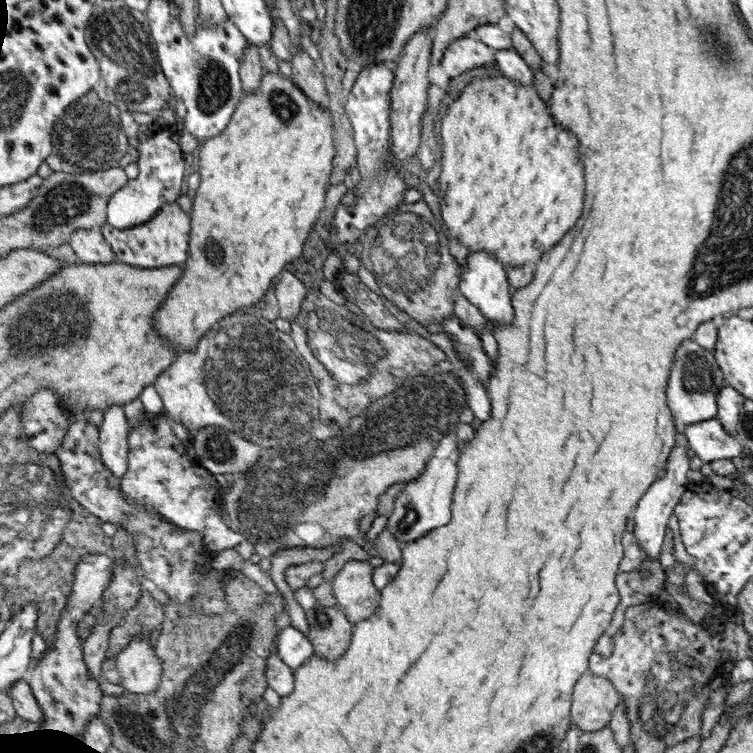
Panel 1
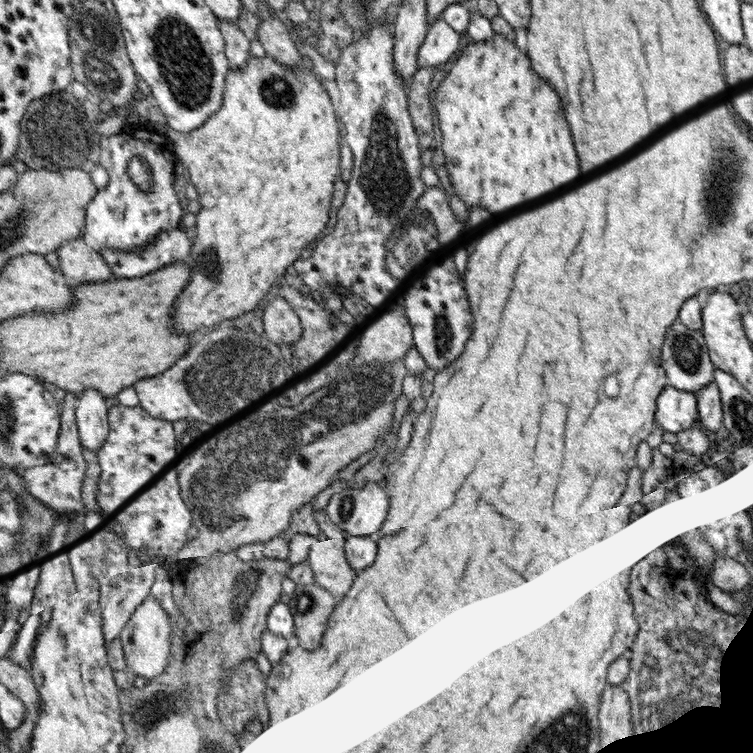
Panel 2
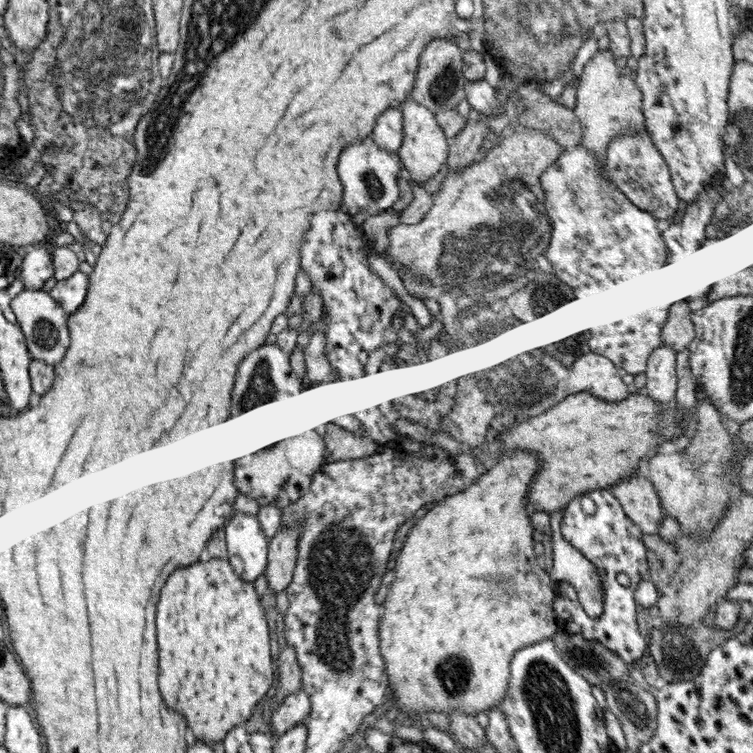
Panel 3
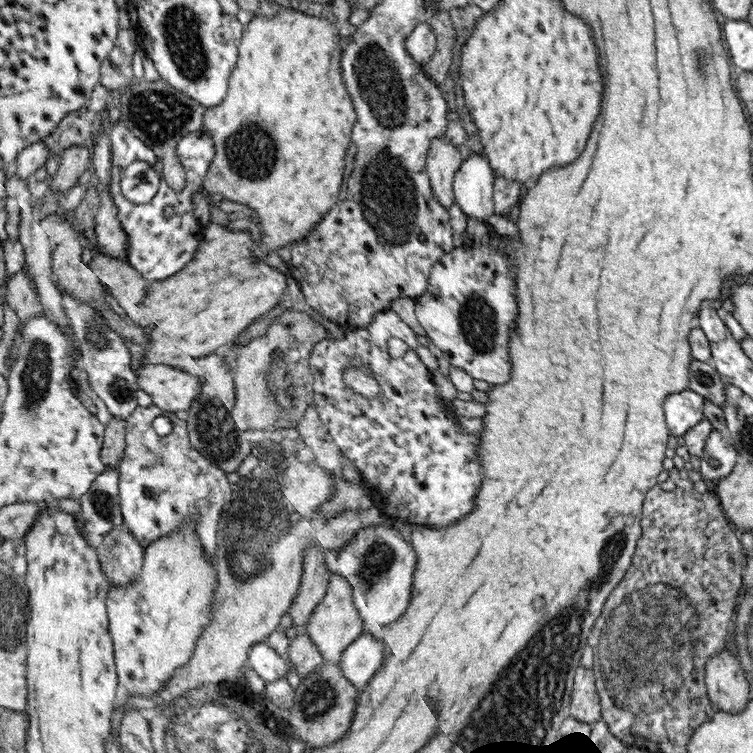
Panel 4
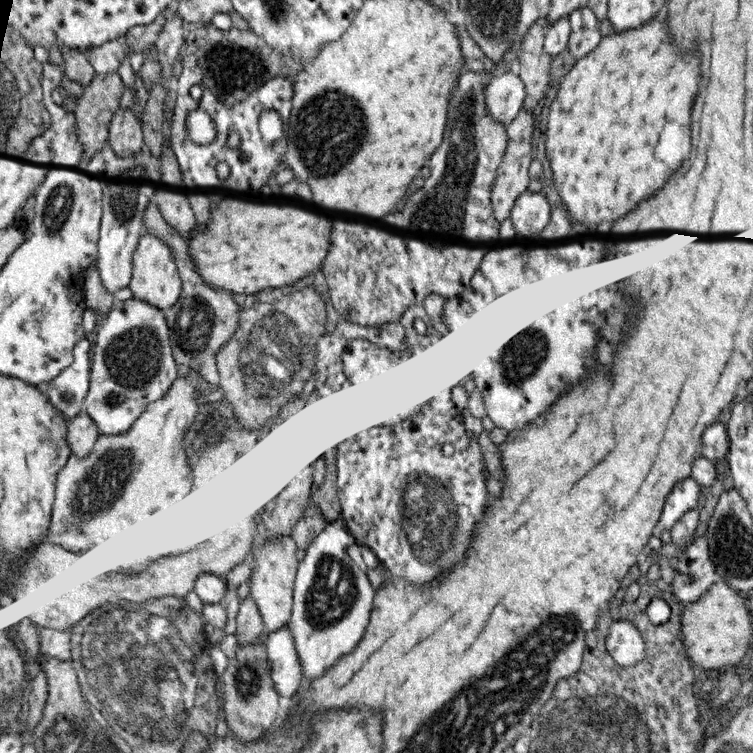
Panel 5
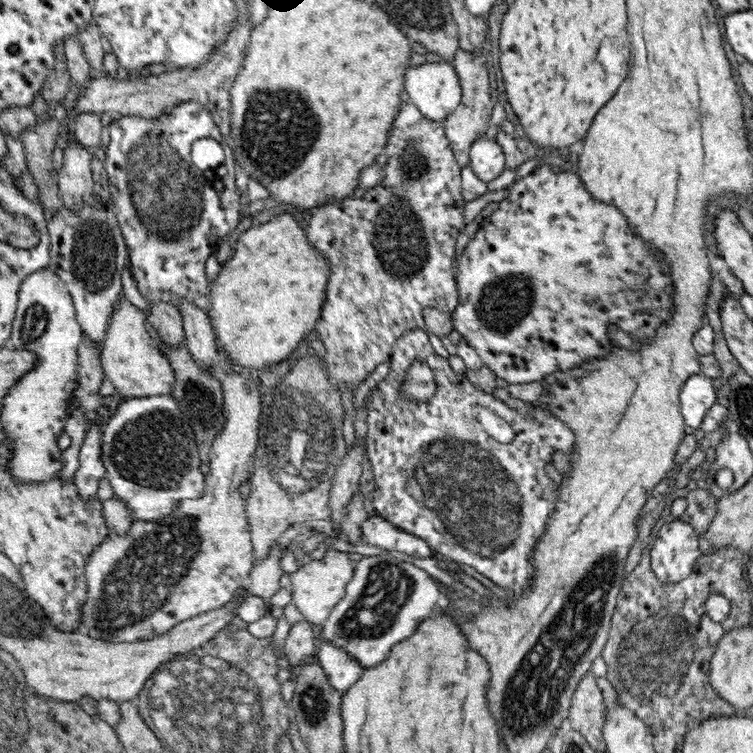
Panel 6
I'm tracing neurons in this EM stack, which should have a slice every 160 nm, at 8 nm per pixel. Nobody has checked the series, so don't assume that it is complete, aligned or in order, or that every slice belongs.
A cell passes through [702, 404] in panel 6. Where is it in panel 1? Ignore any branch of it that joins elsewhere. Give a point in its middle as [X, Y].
[708, 441]

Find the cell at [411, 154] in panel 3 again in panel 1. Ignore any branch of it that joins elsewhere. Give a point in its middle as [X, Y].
[353, 587]

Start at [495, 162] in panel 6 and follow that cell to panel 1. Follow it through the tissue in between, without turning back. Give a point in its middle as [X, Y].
[484, 286]

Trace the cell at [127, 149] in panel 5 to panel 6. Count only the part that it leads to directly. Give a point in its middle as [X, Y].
[76, 181]

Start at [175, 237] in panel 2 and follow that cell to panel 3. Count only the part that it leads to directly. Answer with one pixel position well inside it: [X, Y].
[566, 563]

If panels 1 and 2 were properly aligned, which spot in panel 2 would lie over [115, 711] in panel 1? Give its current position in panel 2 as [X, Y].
[128, 712]

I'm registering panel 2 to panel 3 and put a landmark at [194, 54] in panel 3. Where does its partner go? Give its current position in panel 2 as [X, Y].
[587, 694]

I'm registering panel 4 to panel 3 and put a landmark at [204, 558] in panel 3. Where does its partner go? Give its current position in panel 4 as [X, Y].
[521, 205]

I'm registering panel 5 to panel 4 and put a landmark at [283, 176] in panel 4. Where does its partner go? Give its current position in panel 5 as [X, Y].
[342, 177]

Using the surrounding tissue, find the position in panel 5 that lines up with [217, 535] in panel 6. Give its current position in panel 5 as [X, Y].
[172, 441]

